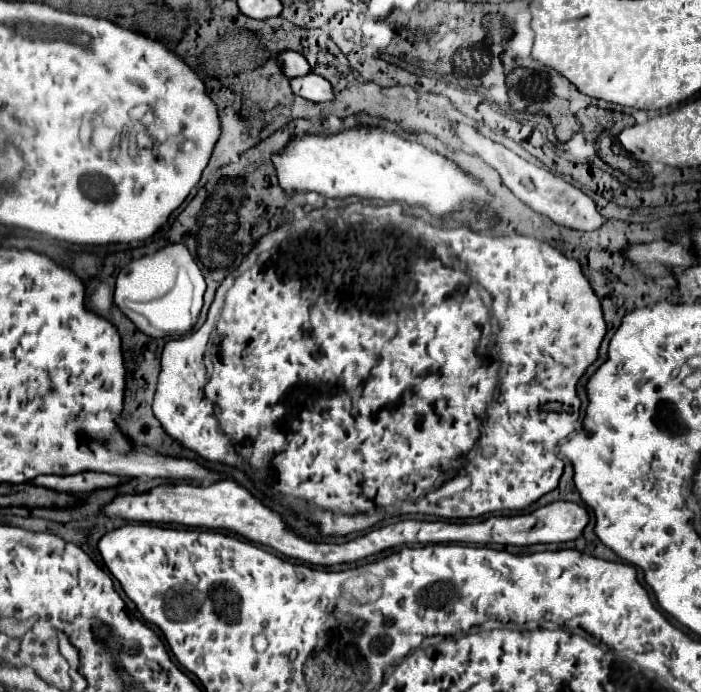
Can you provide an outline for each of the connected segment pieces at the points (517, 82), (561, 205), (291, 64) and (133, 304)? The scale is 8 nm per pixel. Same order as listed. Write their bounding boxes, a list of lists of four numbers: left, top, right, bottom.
[[507,68,581,142],[451,122,605,230],[277,50,311,78],[117,244,205,338]]

